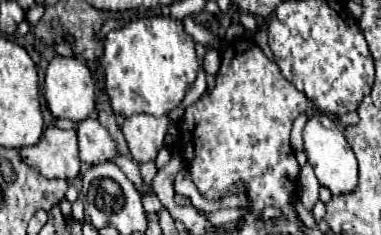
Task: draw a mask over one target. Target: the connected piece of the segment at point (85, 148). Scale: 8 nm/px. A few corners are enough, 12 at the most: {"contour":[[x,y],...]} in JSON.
{"contour":[[98,119],[78,125],[80,159],[98,165],[118,157]]}

